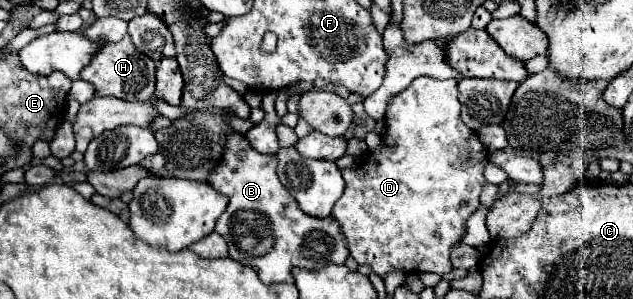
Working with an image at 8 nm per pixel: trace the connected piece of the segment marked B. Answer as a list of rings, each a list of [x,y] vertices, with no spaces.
[[[229,133],[223,145],[223,159],[211,171],[207,183],[229,197],[225,213],[215,231],[227,241],[229,257],[255,269],[263,283],[293,283],[291,269],[321,269],[329,263],[343,265],[349,251],[339,223],[331,219],[311,219],[297,207],[295,197],[281,185],[277,173],[277,155],[257,153],[239,133]]]

